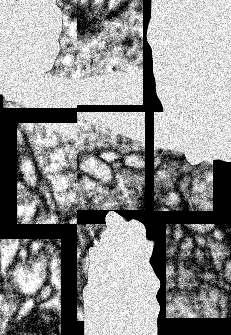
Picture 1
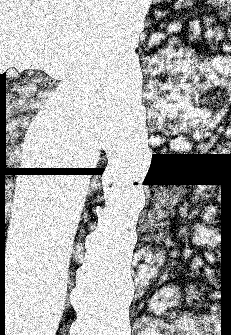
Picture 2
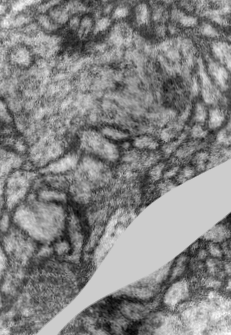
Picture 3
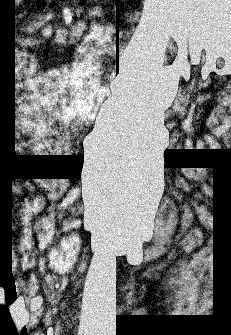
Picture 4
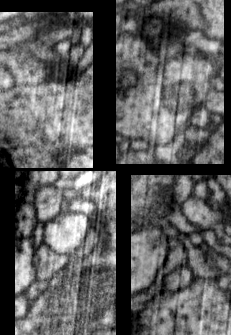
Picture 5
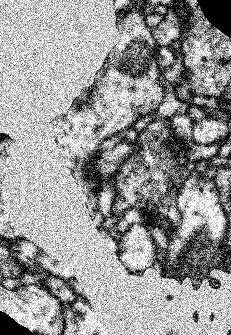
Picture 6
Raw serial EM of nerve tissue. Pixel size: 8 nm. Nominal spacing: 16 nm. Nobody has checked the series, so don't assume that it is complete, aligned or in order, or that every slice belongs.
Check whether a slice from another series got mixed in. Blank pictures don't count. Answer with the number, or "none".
none

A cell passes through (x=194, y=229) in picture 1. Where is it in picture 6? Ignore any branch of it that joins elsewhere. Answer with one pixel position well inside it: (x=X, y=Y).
(x=210, y=131)

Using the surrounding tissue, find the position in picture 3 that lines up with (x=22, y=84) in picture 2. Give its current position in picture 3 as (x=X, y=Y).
(x=39, y=69)

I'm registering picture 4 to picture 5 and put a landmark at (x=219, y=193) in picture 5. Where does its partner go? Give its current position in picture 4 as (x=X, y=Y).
(x=214, y=143)

